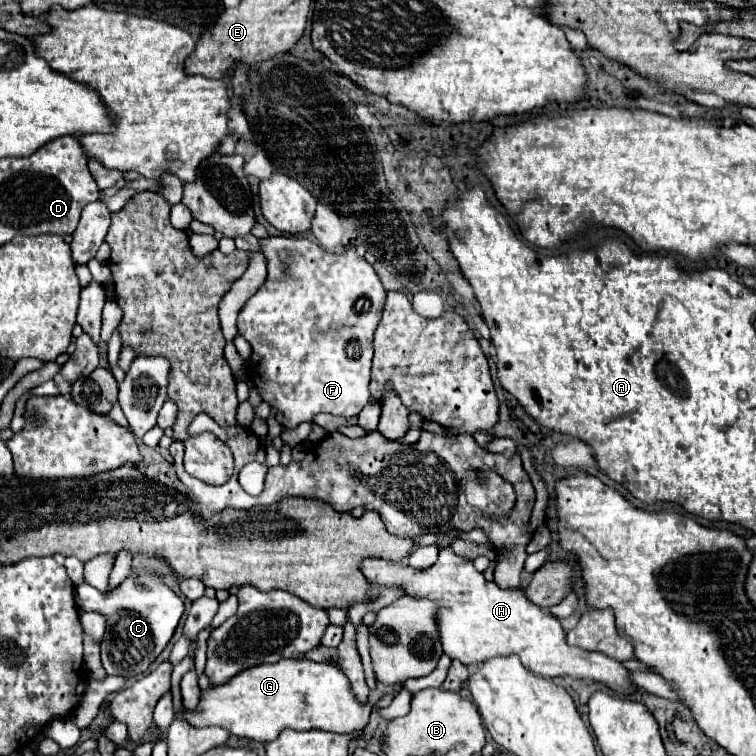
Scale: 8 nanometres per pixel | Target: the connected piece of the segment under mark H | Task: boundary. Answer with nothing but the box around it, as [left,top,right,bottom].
[360,548,638,694]

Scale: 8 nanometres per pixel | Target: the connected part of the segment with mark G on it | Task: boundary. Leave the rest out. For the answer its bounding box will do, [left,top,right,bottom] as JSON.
[184,658,370,742]

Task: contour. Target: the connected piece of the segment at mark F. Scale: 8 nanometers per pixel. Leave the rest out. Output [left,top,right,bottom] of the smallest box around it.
[238,236,386,428]

